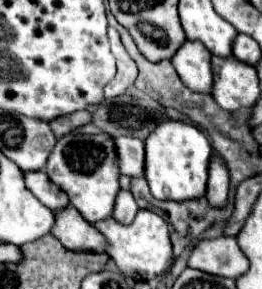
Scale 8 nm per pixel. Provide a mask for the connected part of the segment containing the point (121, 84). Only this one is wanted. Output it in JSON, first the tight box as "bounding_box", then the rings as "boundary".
{"bounding_box":[105,28,137,98],"boundary":[[[109,28],[109,42],[111,42],[111,52],[117,58],[117,74],[115,78],[105,86],[105,98],[115,98],[121,96],[137,78],[137,66],[127,54],[127,50],[121,44],[121,38],[115,28]]]}

